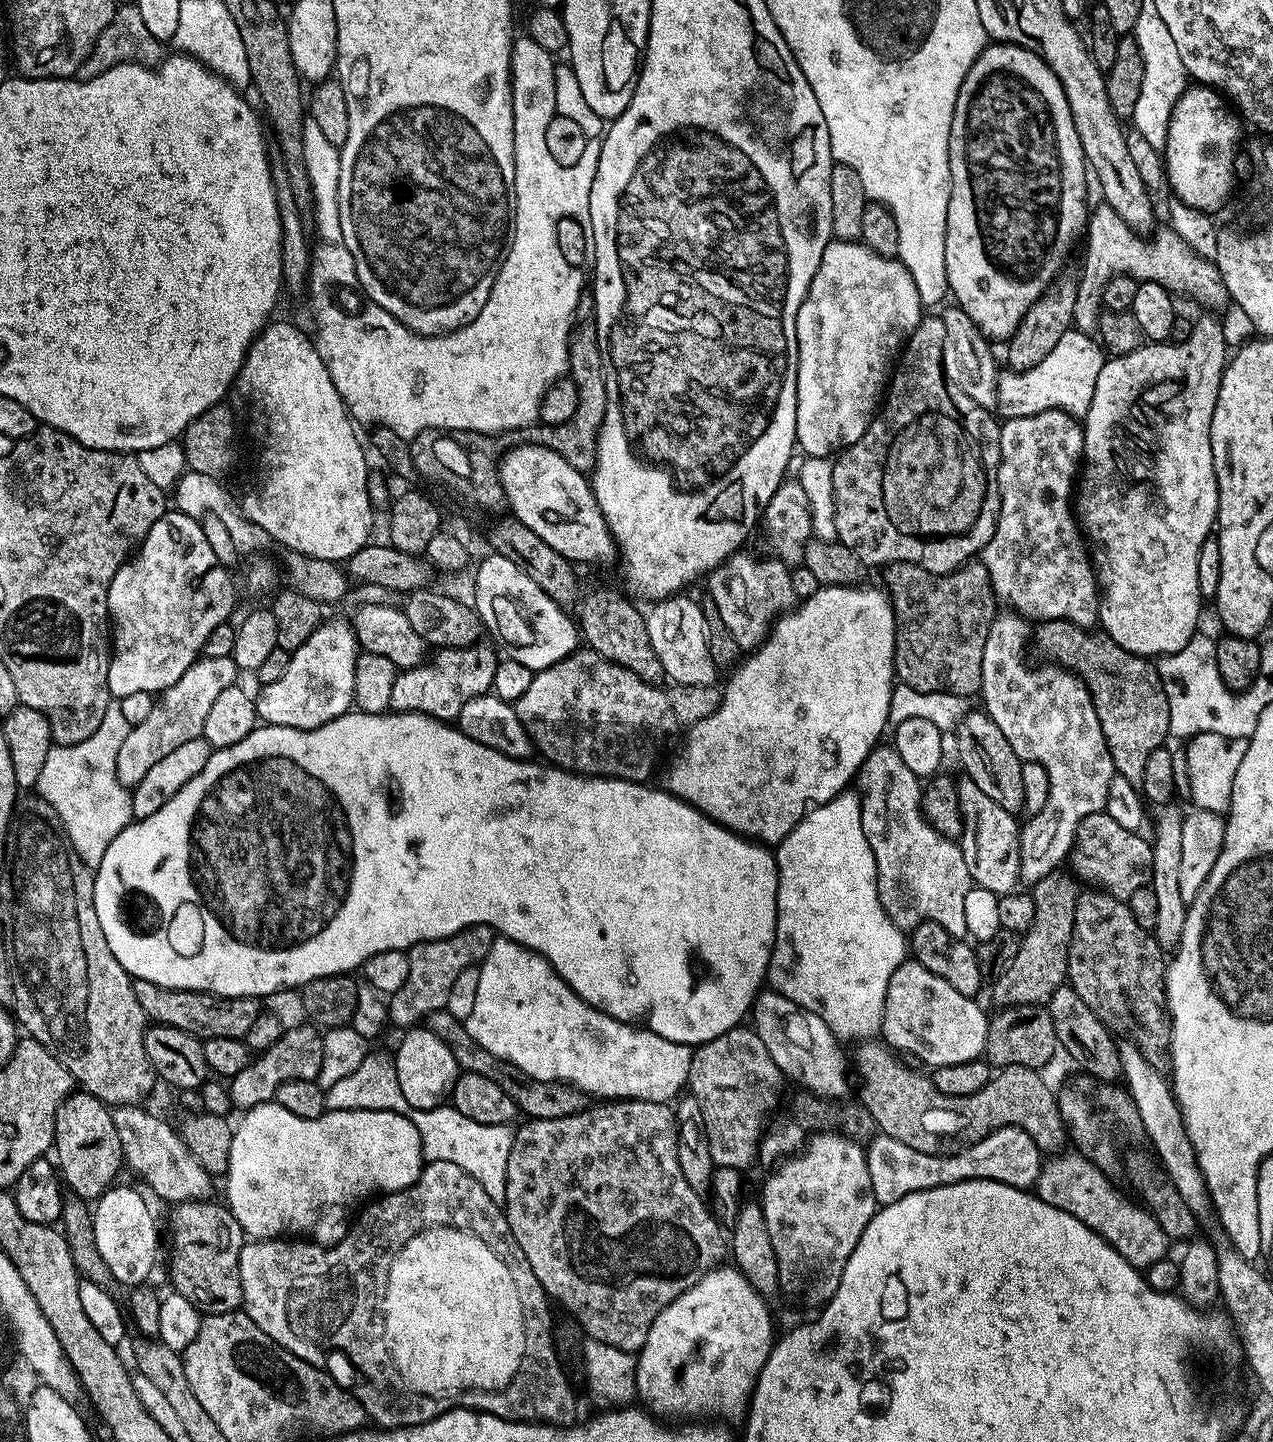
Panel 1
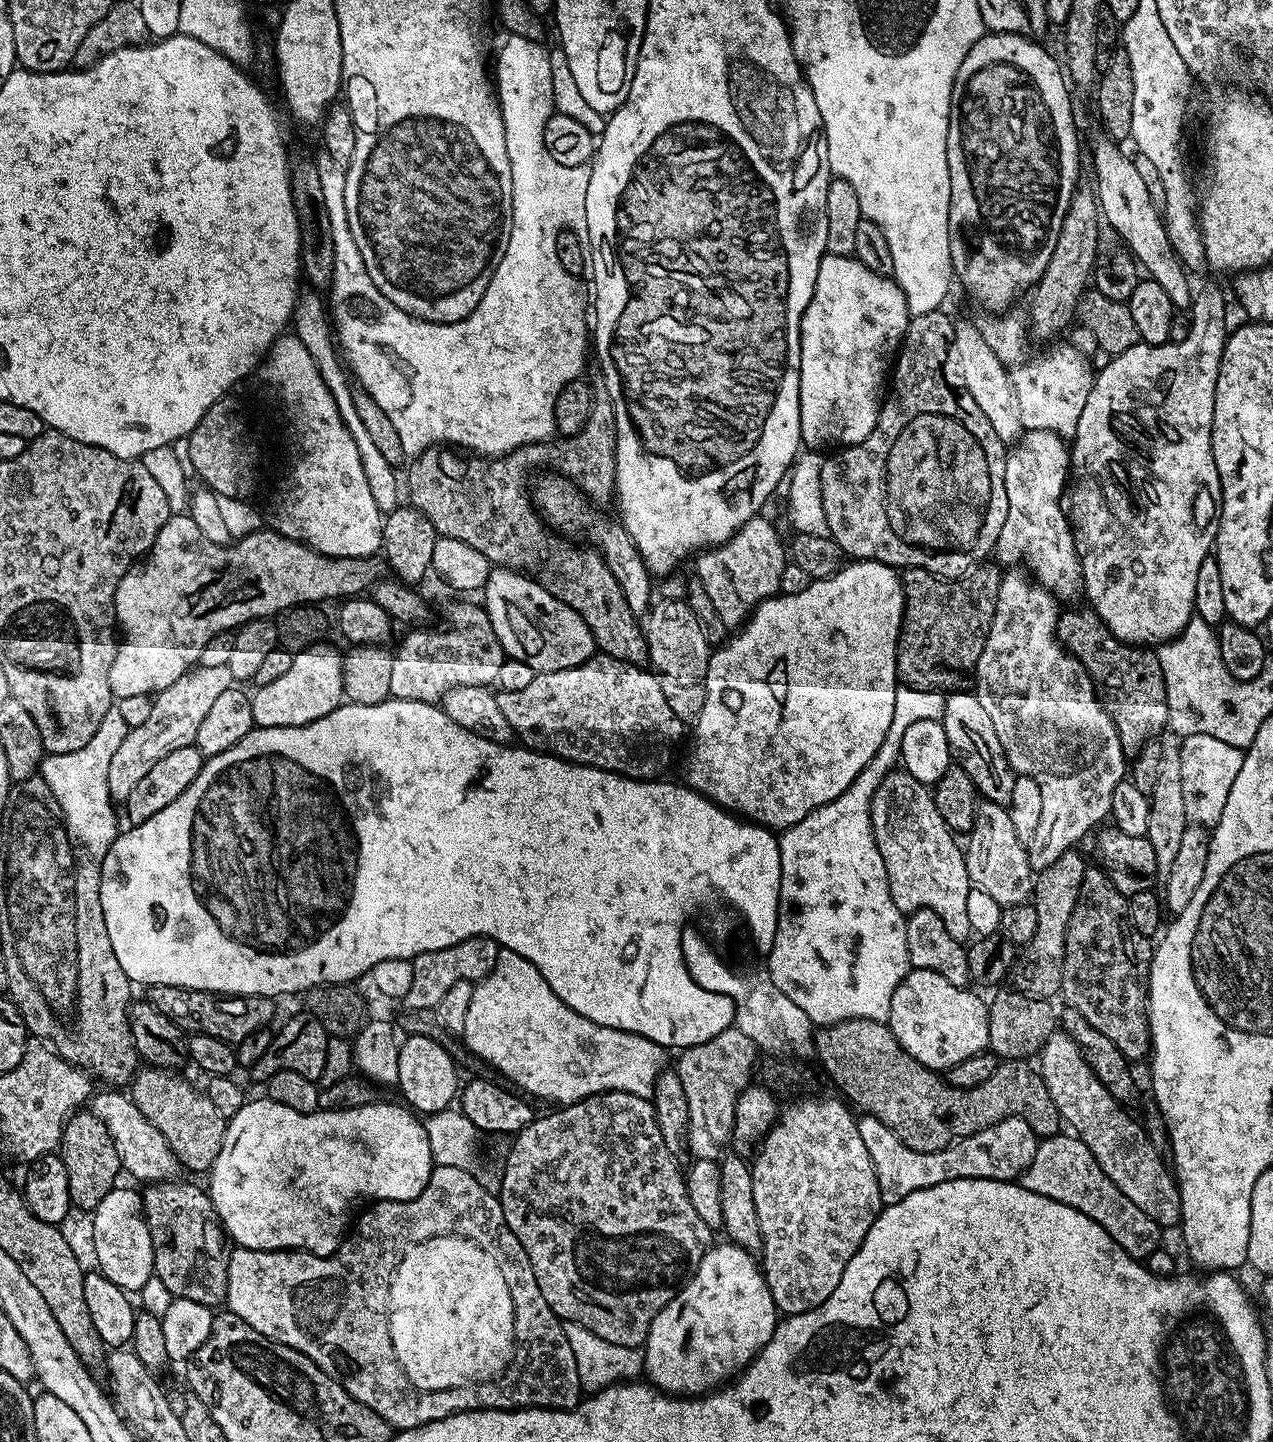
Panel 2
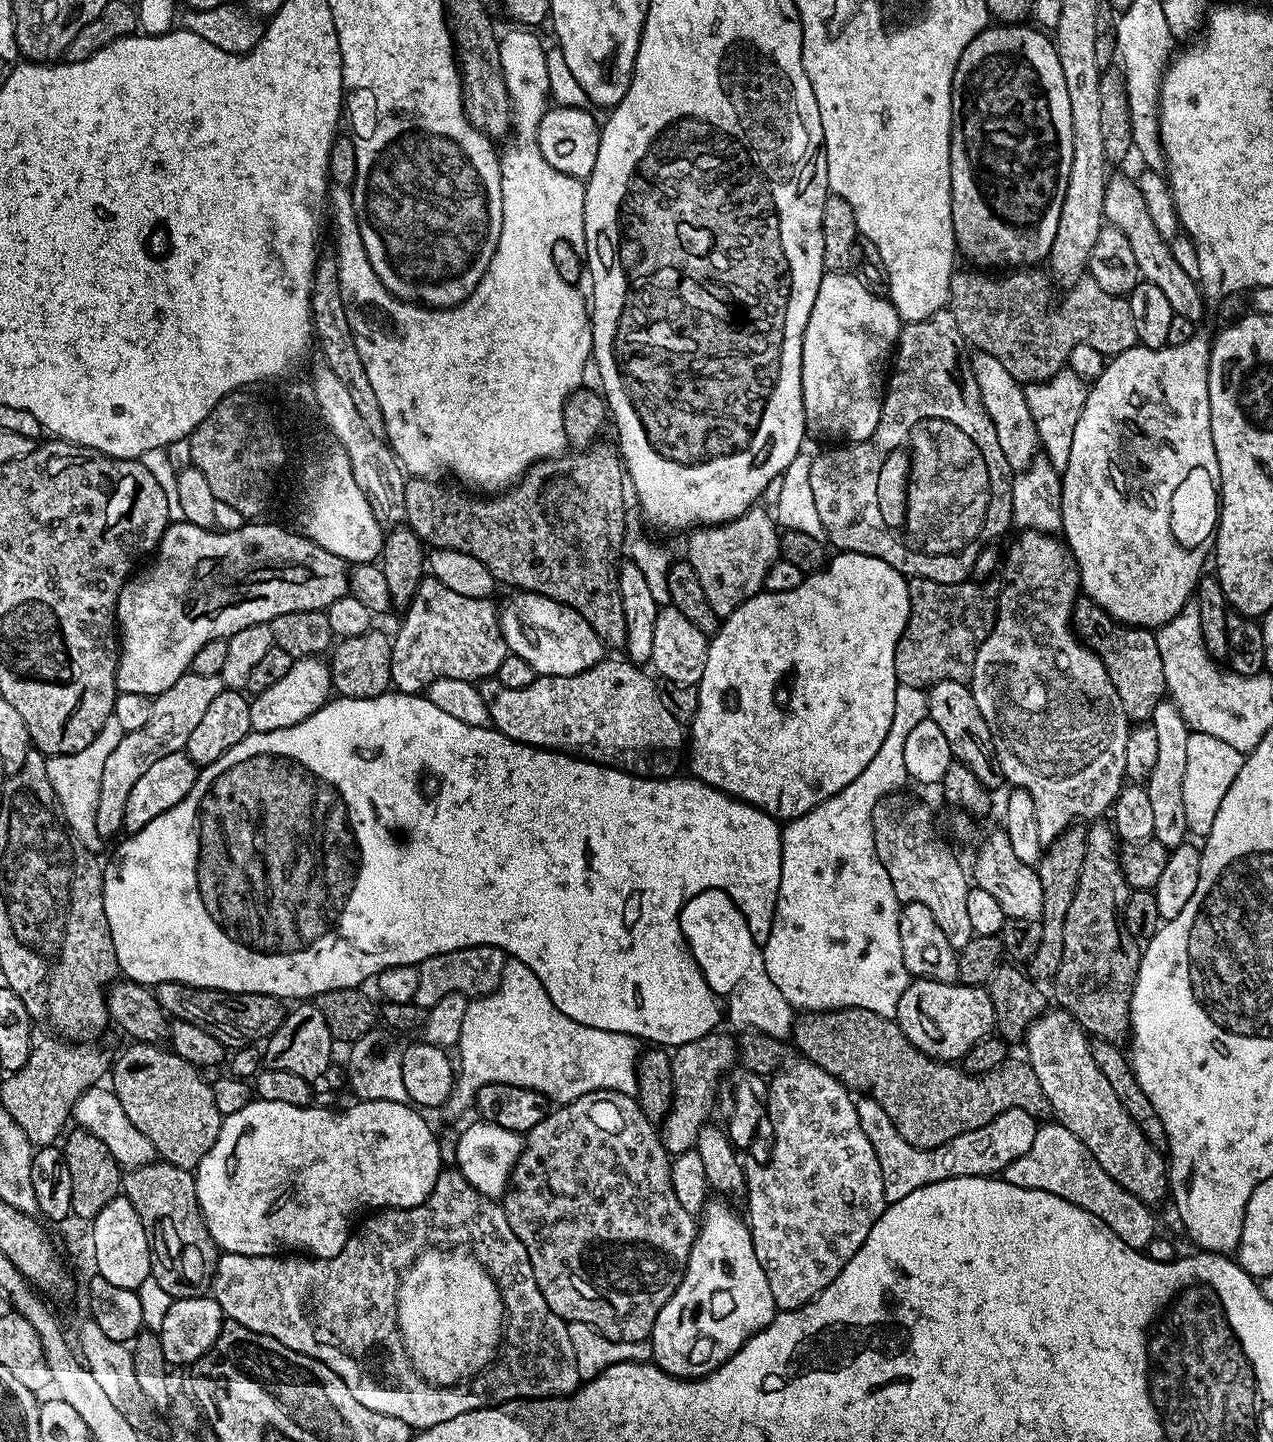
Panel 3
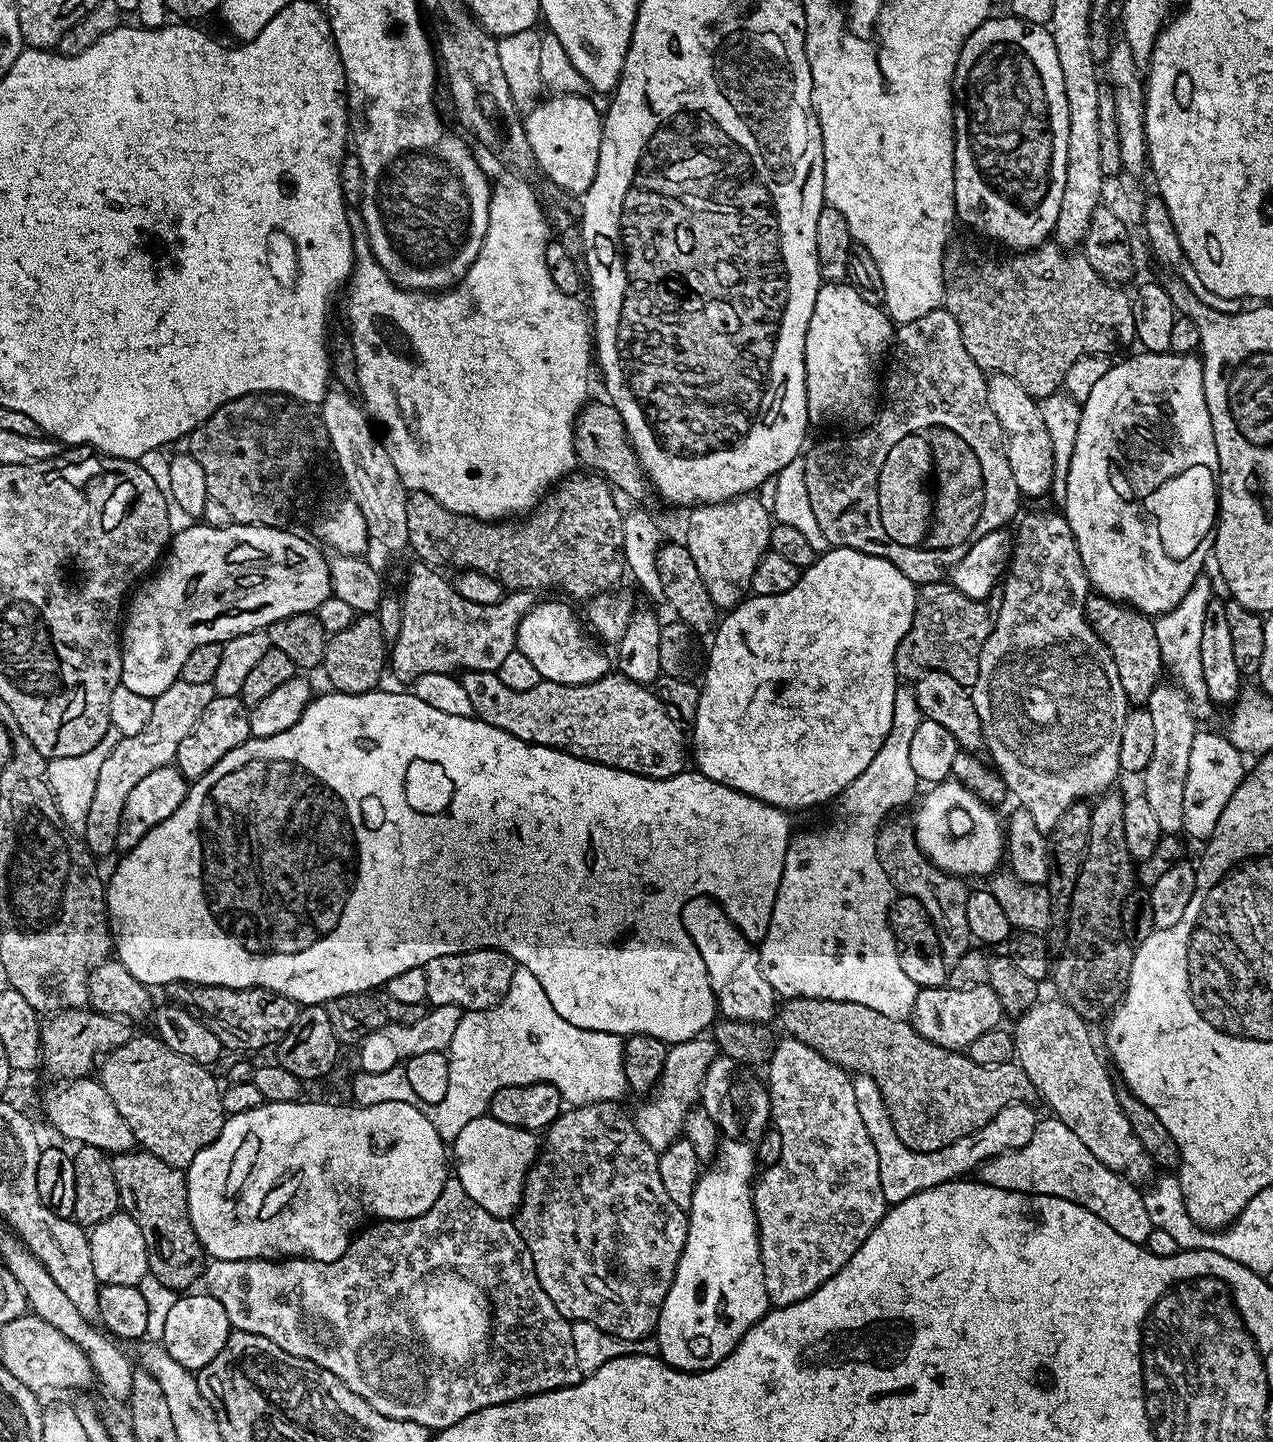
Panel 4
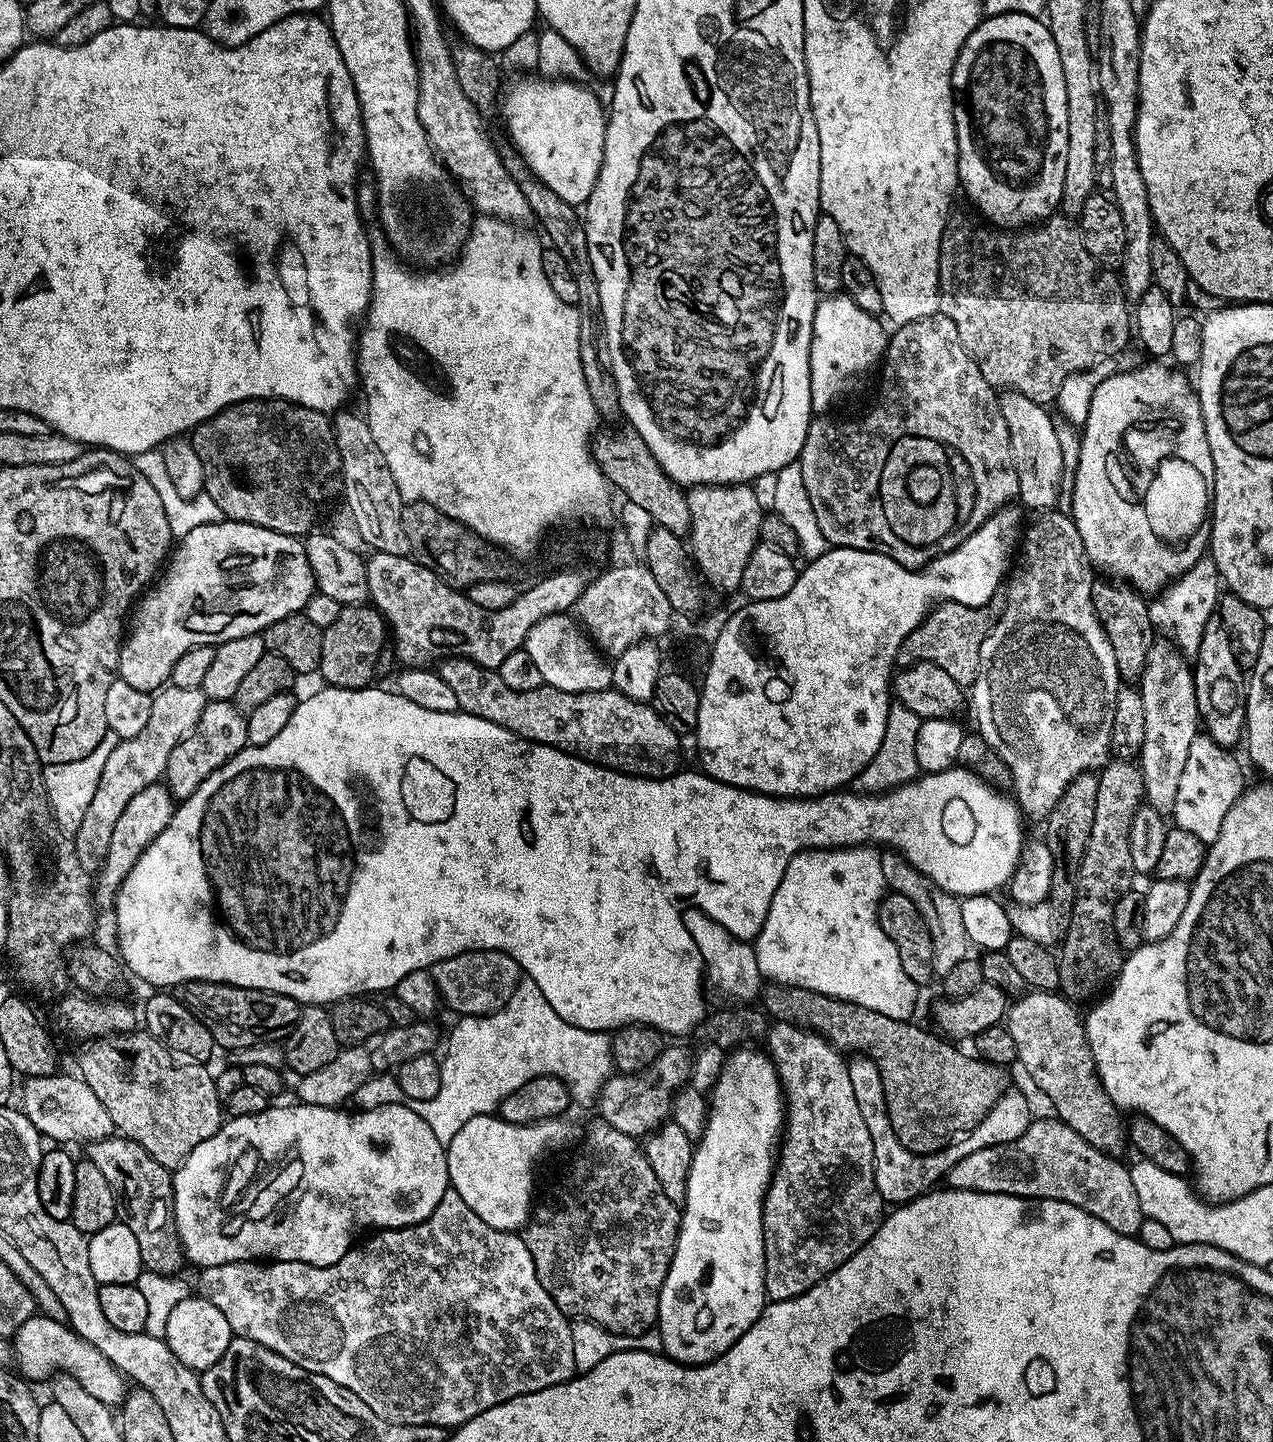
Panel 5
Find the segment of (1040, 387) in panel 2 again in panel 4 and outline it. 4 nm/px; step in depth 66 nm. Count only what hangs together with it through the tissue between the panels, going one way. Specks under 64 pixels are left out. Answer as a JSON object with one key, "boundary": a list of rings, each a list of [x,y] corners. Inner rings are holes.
{"boundary":[[[1097,354],[1094,356],[1083,356],[1078,358],[1078,362],[1074,362],[1074,366],[1070,366],[1070,370],[1064,375],[1063,387],[1068,388],[1068,392],[1076,401],[1064,392],[1043,397],[1039,401],[1040,413],[1042,414],[1042,422],[1049,431],[1051,446],[1054,449],[1054,478],[1052,479],[1052,491],[1050,499],[1053,500],[1055,507],[1062,508],[1066,500],[1066,477],[1069,473],[1070,459],[1073,458],[1074,441],[1078,434],[1078,422],[1081,420],[1081,405],[1086,398],[1090,398],[1090,390],[1094,390],[1098,378],[1102,378],[1102,374],[1106,374],[1106,370],[1110,366],[1110,360],[1107,355]]]}

